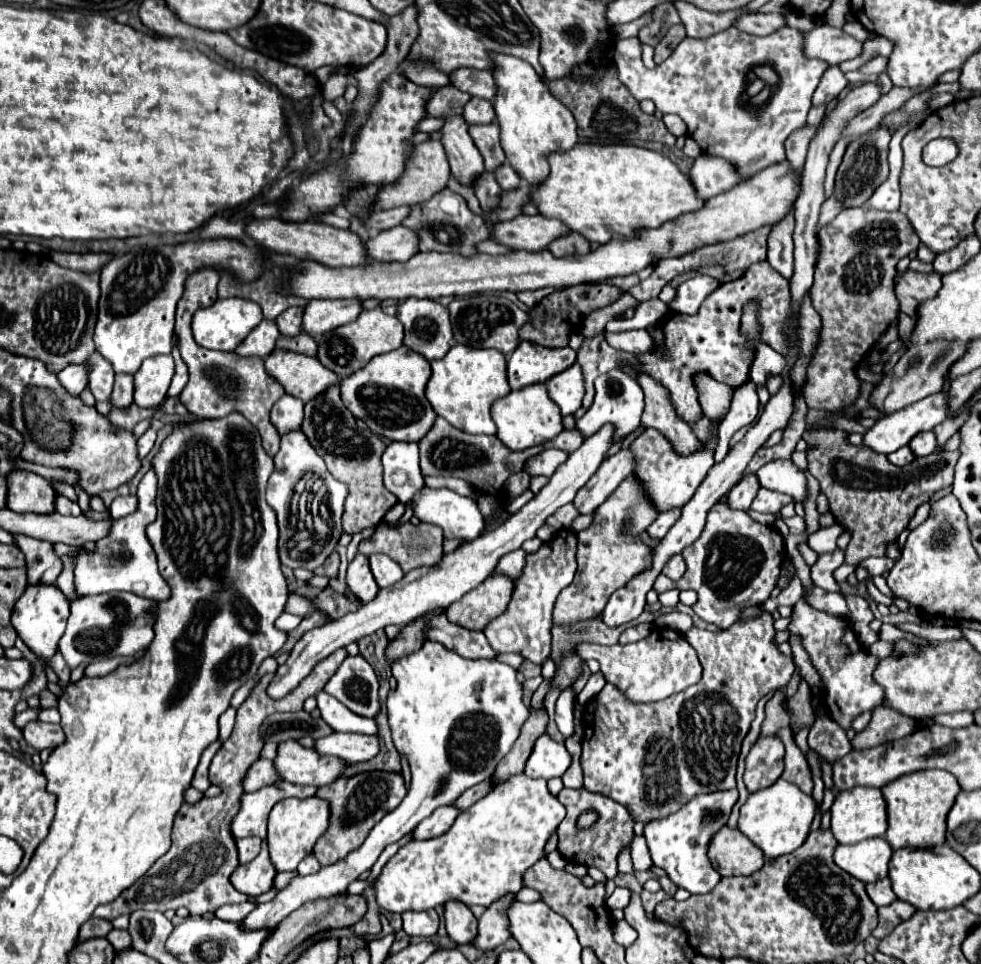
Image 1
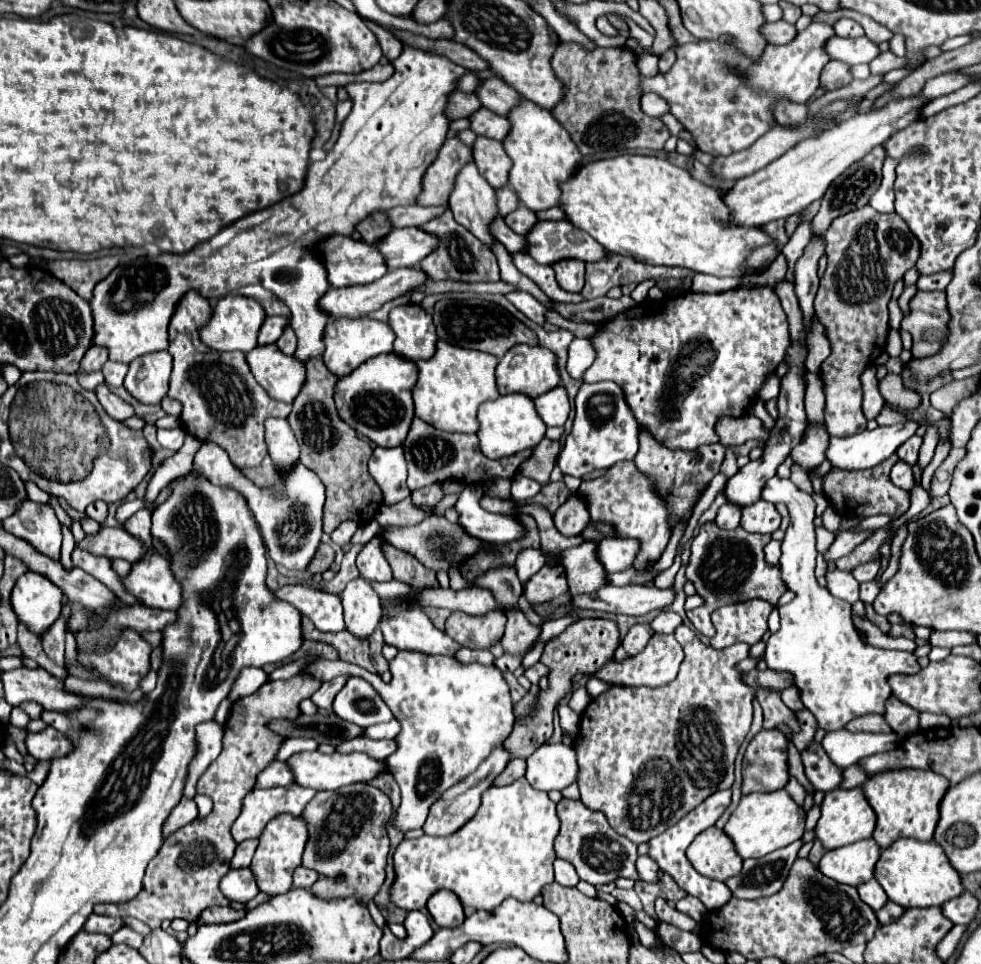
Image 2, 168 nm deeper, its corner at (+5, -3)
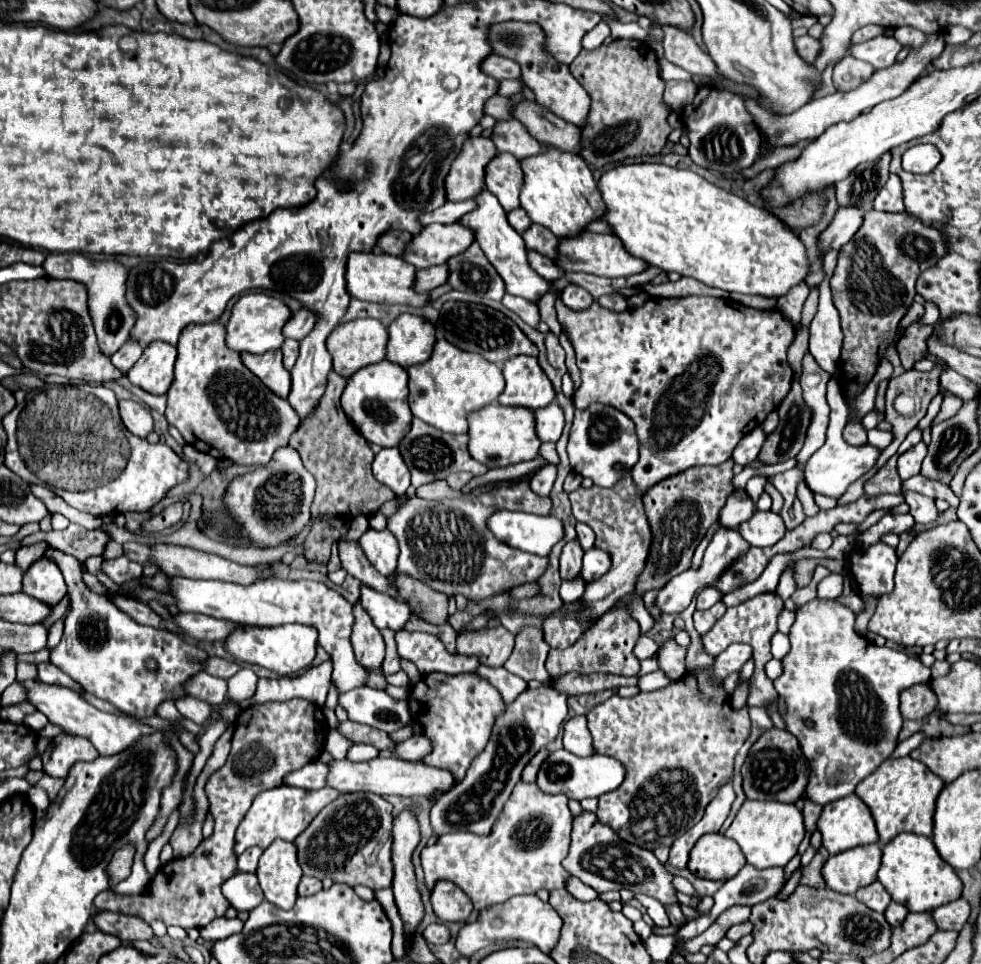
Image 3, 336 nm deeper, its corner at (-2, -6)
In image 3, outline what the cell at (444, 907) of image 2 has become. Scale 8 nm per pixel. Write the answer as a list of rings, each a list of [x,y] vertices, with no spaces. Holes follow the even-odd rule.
[[[436,882],[432,888],[432,906],[444,922],[466,922],[472,912],[470,898],[454,882]]]

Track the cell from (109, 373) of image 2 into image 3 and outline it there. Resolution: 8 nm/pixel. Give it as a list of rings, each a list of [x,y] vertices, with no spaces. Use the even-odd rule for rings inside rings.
[[[128,340],[128,342],[112,356],[112,364],[126,374],[126,372],[136,364],[136,360],[142,356],[142,350],[144,350],[144,346],[140,346],[140,342]]]

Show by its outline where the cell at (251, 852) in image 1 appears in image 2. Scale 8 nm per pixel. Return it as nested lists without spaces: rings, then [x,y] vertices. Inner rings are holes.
[[[257,839],[241,841],[241,843],[237,845],[237,849],[235,849],[235,857],[231,859],[231,867],[233,867],[233,869],[237,869],[237,867],[249,867],[255,849],[257,849]]]

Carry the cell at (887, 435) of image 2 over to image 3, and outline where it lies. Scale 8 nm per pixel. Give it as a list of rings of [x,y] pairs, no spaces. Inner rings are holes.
[[[834,378],[828,382],[828,406],[830,406],[830,426],[828,426],[826,444],[816,454],[812,454],[812,458],[806,462],[804,482],[812,490],[812,494],[840,498],[854,480],[858,480],[862,474],[866,474],[876,464],[880,450],[872,448],[870,444],[864,444],[858,448],[858,446],[850,446],[848,442],[844,442],[842,430],[844,430],[844,416],[848,416],[848,410],[846,410],[846,402],[838,386],[838,380]]]

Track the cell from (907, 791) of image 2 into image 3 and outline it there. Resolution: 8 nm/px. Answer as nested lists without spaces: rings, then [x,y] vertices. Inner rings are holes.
[[[906,756],[906,758],[888,758],[886,762],[882,762],[876,772],[872,772],[856,786],[854,794],[866,806],[870,806],[872,818],[880,834],[878,844],[884,846],[900,832],[932,836],[932,826],[934,826],[932,816],[936,808],[936,794],[940,794],[942,788],[944,788],[944,782],[936,774],[932,774],[920,760],[912,760],[910,756]]]

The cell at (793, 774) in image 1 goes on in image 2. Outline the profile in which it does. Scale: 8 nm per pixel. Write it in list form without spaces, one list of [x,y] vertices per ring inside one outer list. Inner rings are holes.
[[[789,779],[789,783],[785,785],[785,791],[795,799],[795,803],[801,803],[805,801],[805,789],[797,783],[797,779]]]

